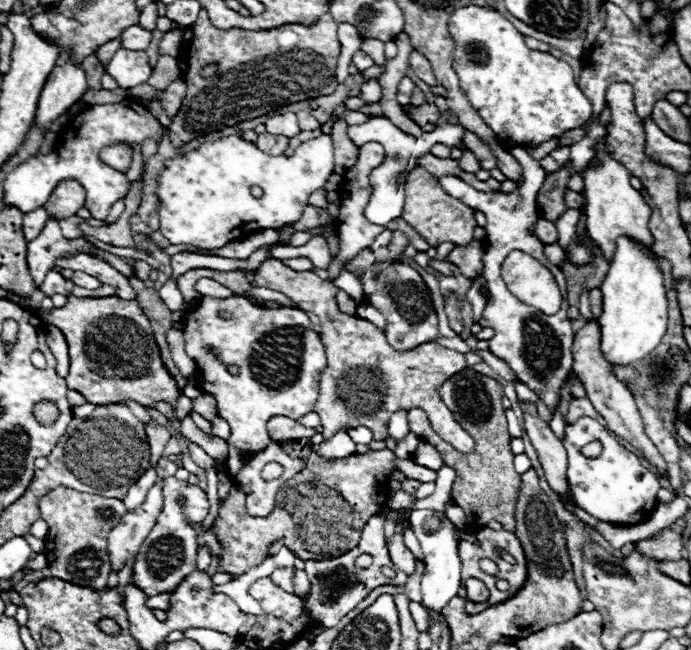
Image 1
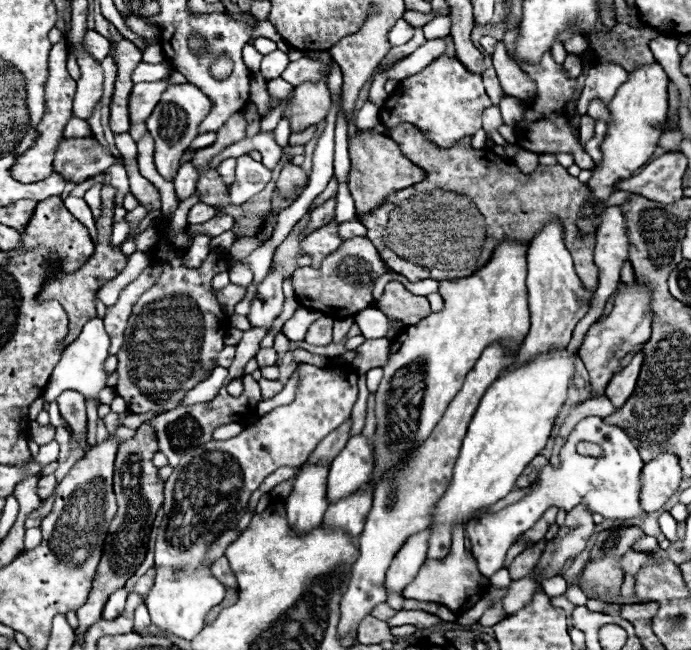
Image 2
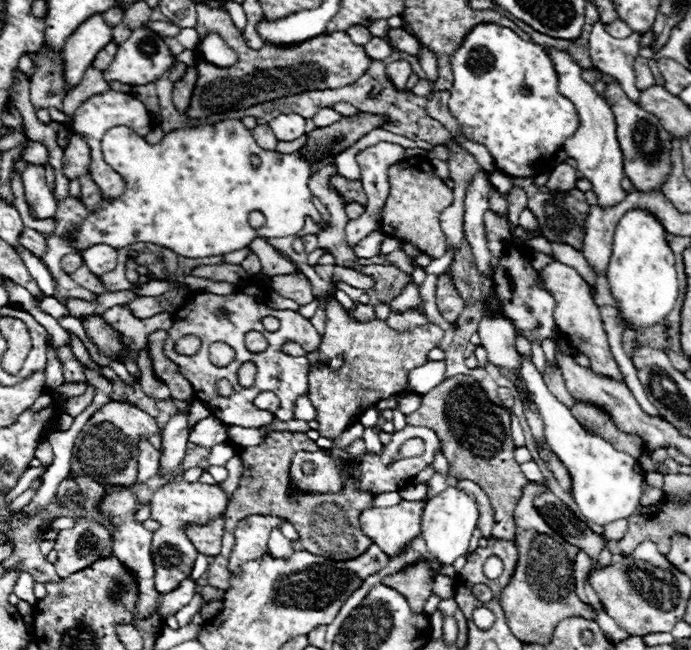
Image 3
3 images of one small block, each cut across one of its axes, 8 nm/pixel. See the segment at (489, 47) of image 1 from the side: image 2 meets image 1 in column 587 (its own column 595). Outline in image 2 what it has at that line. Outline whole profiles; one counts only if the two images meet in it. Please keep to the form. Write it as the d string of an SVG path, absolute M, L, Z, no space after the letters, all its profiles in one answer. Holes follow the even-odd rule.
M596 98L596 100L590 100L590 104L588 104L588 116L594 118L594 120L604 120L606 124L612 122L608 104L604 104L604 102L598 100L598 98Z

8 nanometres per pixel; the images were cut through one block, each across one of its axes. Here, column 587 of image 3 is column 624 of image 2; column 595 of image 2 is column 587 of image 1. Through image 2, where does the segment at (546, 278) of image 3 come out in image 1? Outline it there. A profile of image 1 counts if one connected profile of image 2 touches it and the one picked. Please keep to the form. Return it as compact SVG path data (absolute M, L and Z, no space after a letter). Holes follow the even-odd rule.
M592 320L590 324L584 324L584 328L574 336L574 346L572 346L572 356L574 356L574 366L572 370L580 376L580 382L586 388L586 396L588 400L594 404L594 408L602 414L602 418L606 420L606 428L612 430L616 436L624 438L626 442L630 442L636 450L642 452L642 456L660 472L668 474L668 466L664 462L664 458L660 456L660 452L656 450L656 446L650 442L650 438L644 432L644 422L640 418L640 412L634 404L634 396L632 392L614 376L612 372L612 364L602 356L600 352L600 326L596 320Z

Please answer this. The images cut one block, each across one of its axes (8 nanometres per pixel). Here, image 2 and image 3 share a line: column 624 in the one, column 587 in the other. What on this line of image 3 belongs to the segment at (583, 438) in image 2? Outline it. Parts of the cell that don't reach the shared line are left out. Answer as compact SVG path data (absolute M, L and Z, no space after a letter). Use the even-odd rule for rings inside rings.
M520 356L520 364L522 364L522 378L526 382L526 388L532 394L532 400L544 422L546 442L550 444L554 454L560 456L560 460L566 464L572 476L572 498L576 500L580 514L586 520L600 524L600 526L632 516L640 504L640 492L642 492L642 482L644 482L644 470L640 462L616 450L612 444L608 444L600 436L586 432L574 420L570 410L548 392L542 380L542 374L536 370L530 358Z

